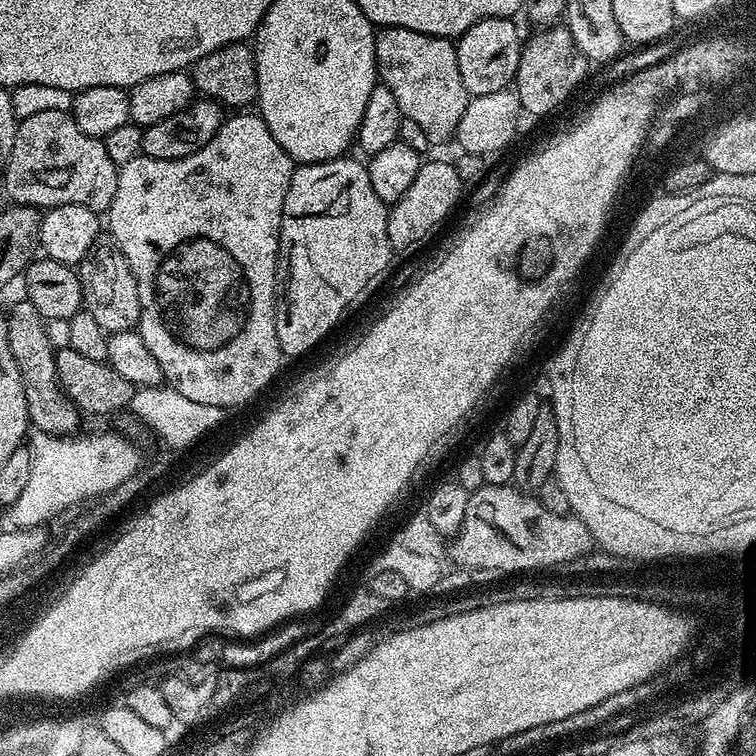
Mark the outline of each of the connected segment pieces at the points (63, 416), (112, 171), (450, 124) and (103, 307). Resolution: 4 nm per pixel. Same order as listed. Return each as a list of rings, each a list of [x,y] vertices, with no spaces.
[[[26,298],[21,299],[21,304],[13,306],[12,312],[7,313],[7,318],[10,354],[14,354],[18,362],[31,427],[37,432],[45,432],[54,438],[73,435],[79,429],[76,427],[80,424],[82,413],[73,404],[72,399],[64,393],[64,389],[60,387],[60,381],[56,379],[58,357],[52,349],[52,340],[48,337],[49,325]]]
[[[41,110],[20,120],[14,139],[14,148],[6,157],[8,169],[4,172],[3,191],[13,204],[30,204],[33,208],[47,210],[63,204],[86,206],[97,214],[107,213],[110,202],[114,202],[114,190],[118,186],[118,166],[106,154],[106,146],[99,136],[86,134],[78,126],[71,112]]]
[[[381,27],[376,32],[376,75],[379,83],[385,84],[398,101],[401,117],[415,121],[422,126],[426,138],[438,146],[443,140],[451,141],[456,134],[462,114],[470,99],[466,86],[462,86],[462,74],[458,74],[458,54],[455,43],[447,36],[431,36],[409,28]]]
[[[97,242],[86,254],[86,258],[78,266],[78,275],[80,277],[80,289],[84,299],[83,307],[90,314],[94,314],[94,319],[98,326],[106,333],[131,332],[140,322],[140,303],[138,302],[138,282],[130,270],[130,262],[122,254],[122,250],[117,248],[115,243]]]

